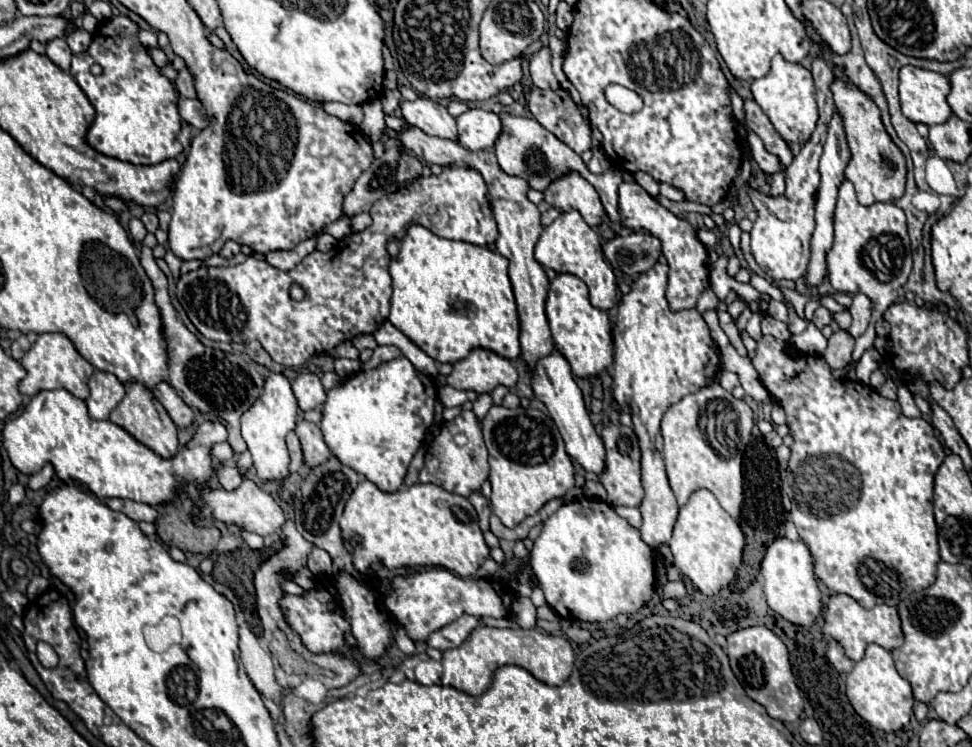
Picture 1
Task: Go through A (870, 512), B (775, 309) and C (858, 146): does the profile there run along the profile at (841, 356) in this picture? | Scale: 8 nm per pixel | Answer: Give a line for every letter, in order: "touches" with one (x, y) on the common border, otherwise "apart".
A: touches (825, 363)
B: apart
C: apart

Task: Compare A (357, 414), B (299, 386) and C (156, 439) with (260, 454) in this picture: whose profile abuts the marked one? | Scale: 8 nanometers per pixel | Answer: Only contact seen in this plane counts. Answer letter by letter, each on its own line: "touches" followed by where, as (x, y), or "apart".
A: apart
B: touches (294, 395)
C: apart

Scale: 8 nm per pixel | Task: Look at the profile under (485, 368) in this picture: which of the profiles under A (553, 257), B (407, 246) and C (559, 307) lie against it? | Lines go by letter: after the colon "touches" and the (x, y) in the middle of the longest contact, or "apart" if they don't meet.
A: apart
B: touches (484, 349)
C: apart

